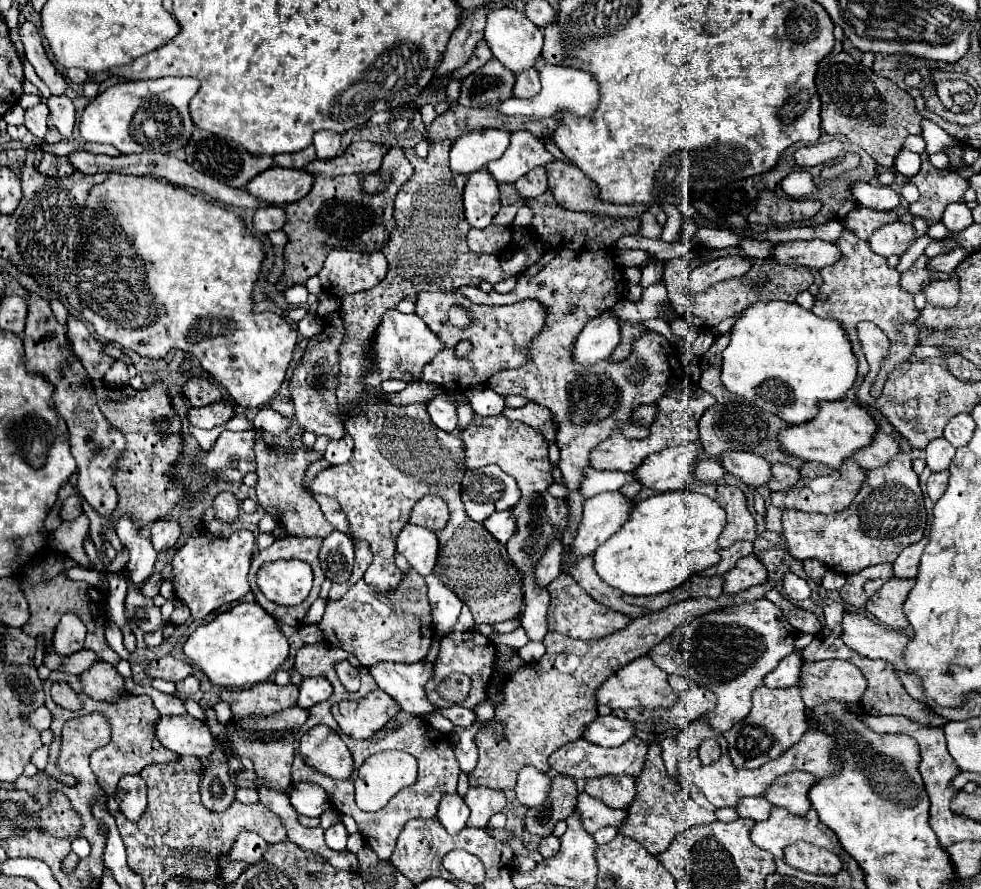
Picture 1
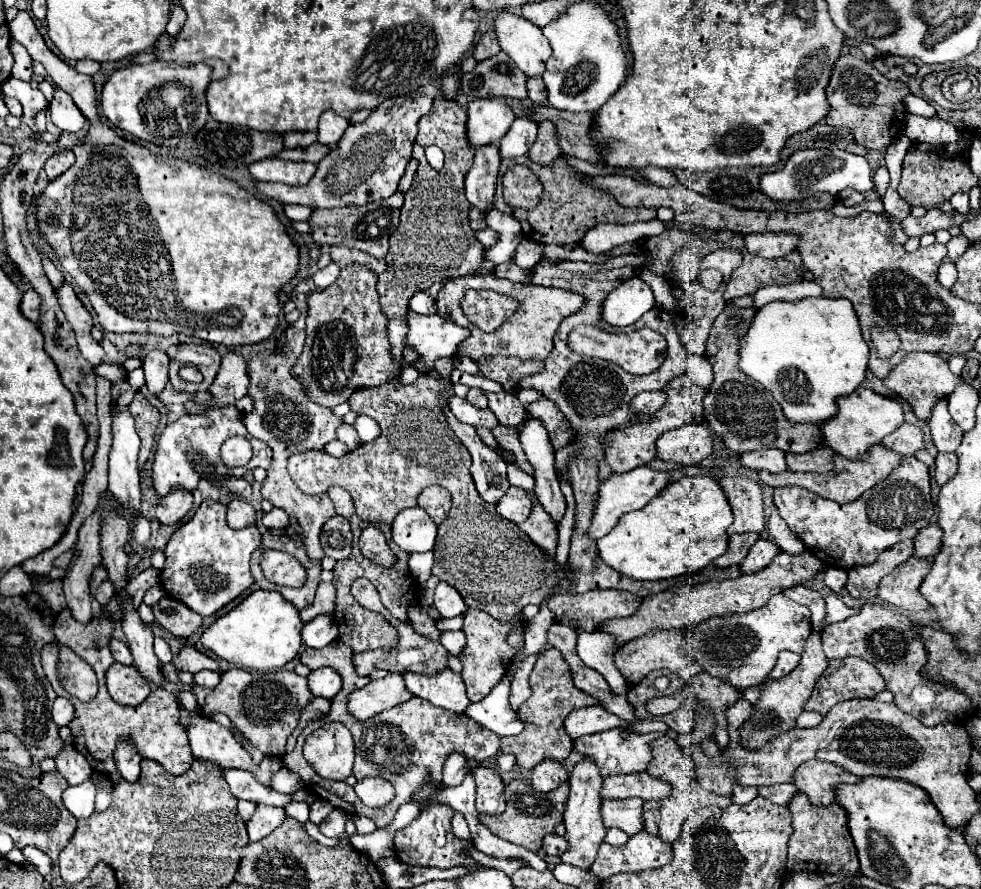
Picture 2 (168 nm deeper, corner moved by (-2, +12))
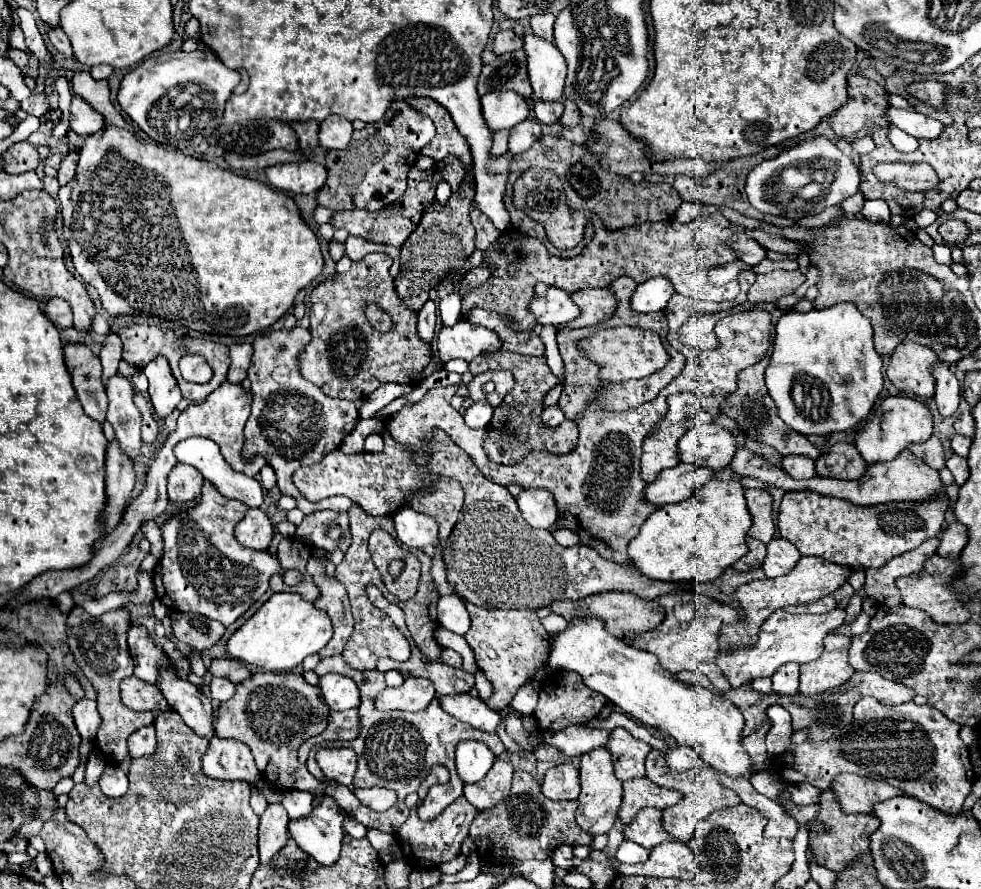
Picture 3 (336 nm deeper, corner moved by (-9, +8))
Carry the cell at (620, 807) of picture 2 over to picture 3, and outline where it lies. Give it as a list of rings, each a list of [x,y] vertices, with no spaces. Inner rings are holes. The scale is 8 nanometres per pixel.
[[[643,808],[643,812],[639,812],[639,816],[635,816],[635,820],[629,826],[625,826],[623,834],[627,840],[633,840],[647,850],[653,850],[657,844],[675,840],[663,828],[661,812],[655,808]]]

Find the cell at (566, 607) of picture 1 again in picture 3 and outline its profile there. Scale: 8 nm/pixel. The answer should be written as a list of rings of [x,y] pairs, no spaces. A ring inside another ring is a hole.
[[[601,592],[601,594],[593,594],[587,598],[579,598],[579,600],[561,600],[561,602],[555,602],[551,610],[563,616],[565,620],[573,620],[575,616],[599,616],[605,620],[607,630],[613,636],[621,636],[625,640],[633,640],[635,636],[657,628],[665,620],[665,610],[657,602],[643,600],[627,592]]]

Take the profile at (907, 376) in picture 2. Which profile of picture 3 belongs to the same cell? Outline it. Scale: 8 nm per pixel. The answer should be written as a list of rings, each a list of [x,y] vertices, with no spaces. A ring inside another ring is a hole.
[[[901,342],[901,344],[897,344],[897,348],[891,354],[891,360],[887,366],[887,376],[897,386],[899,392],[903,392],[907,396],[915,396],[915,398],[931,398],[935,394],[935,378],[931,378],[929,366],[935,360],[939,360],[939,358],[935,356],[935,352],[931,352],[931,348],[917,344],[917,342]]]

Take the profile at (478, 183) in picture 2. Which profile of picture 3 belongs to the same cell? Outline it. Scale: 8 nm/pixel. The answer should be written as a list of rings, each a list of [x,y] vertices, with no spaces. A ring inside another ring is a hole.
[[[499,130],[493,134],[493,148],[491,148],[491,154],[499,156],[499,154],[505,154],[507,152],[507,140],[509,140],[509,130]]]

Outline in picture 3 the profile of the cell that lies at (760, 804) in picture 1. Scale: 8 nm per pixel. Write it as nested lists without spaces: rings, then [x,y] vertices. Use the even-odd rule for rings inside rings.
[[[789,784],[789,794],[793,798],[793,802],[797,804],[817,804],[819,802],[819,796],[821,796],[821,790],[811,786],[811,784]]]

